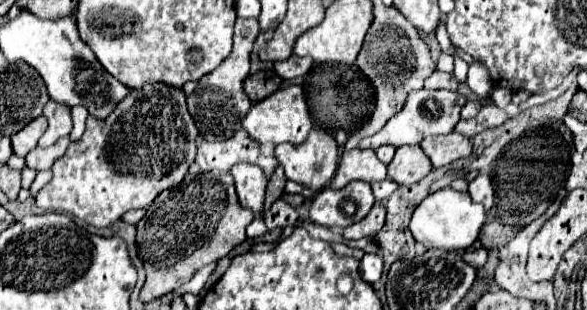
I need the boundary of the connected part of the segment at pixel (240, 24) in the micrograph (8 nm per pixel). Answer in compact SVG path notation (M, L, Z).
M237 18L235 36L233 36L233 52L229 54L229 60L225 60L219 68L215 68L207 76L203 76L199 80L195 92L187 96L189 112L197 124L199 134L207 142L231 138L241 128L241 120L245 118L247 110L251 108L249 96L245 96L245 92L243 92L243 80L249 74L249 54L251 54L257 34L259 34L257 18Z

